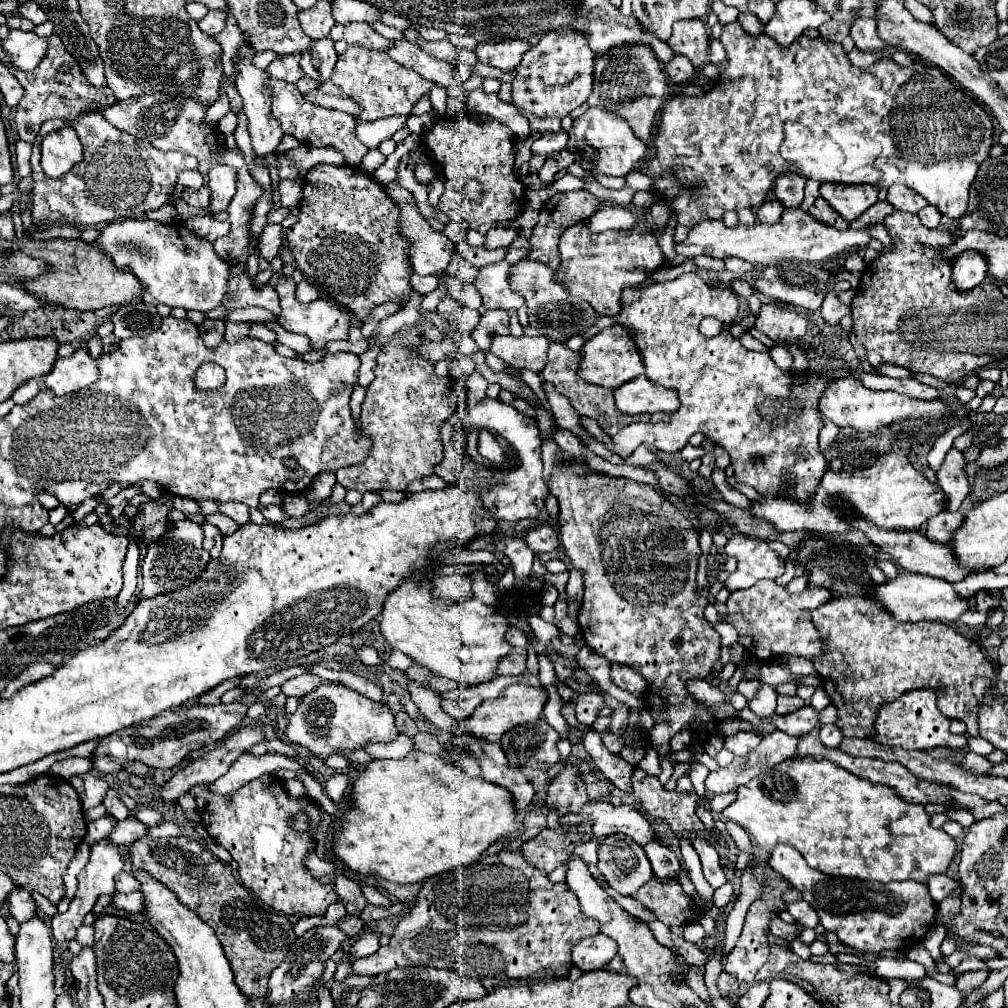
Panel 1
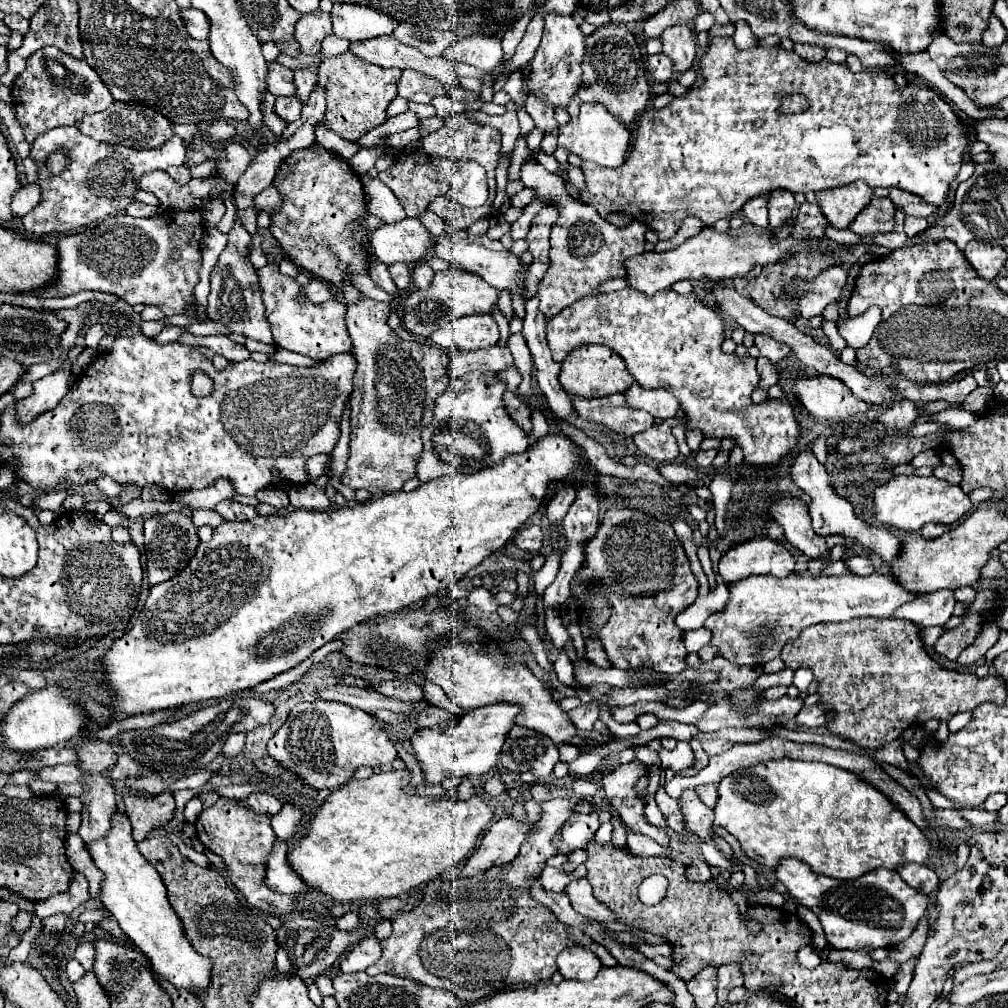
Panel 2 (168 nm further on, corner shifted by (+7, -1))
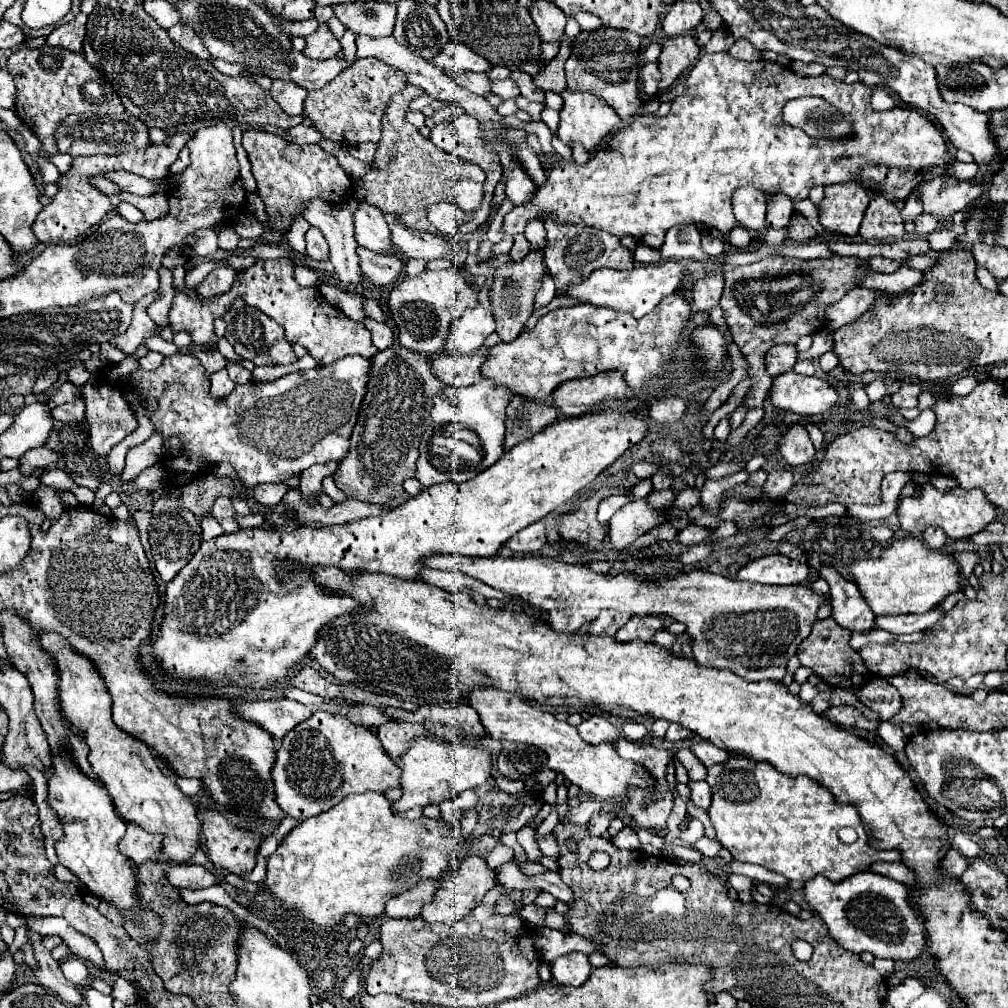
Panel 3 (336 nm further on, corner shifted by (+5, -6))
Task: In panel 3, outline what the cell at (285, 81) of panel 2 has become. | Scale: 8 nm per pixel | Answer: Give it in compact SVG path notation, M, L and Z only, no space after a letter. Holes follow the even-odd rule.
M274 79L274 85L270 89L270 95L274 101L288 113L288 115L300 115L304 109L304 99L308 95L306 89L294 83L286 83L282 79Z

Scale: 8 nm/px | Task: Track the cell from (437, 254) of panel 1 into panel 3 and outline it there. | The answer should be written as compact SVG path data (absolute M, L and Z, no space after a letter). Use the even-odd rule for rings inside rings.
M362 203L354 213L354 227L358 245L382 255L394 253L394 245L390 241L390 229L378 207Z

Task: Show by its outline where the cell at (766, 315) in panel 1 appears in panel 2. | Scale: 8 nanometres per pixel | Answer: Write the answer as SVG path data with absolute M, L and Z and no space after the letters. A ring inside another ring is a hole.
M756 334L756 346L764 358L768 358L772 364L784 360L790 354L790 348L786 344L776 344L776 340L768 340L768 336Z

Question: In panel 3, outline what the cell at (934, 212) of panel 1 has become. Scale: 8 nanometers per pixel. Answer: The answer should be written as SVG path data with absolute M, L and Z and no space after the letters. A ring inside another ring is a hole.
M922 213L922 215L918 215L918 217L914 219L914 225L916 225L914 233L916 233L918 237L926 237L928 233L932 233L932 231L938 227L938 219Z

